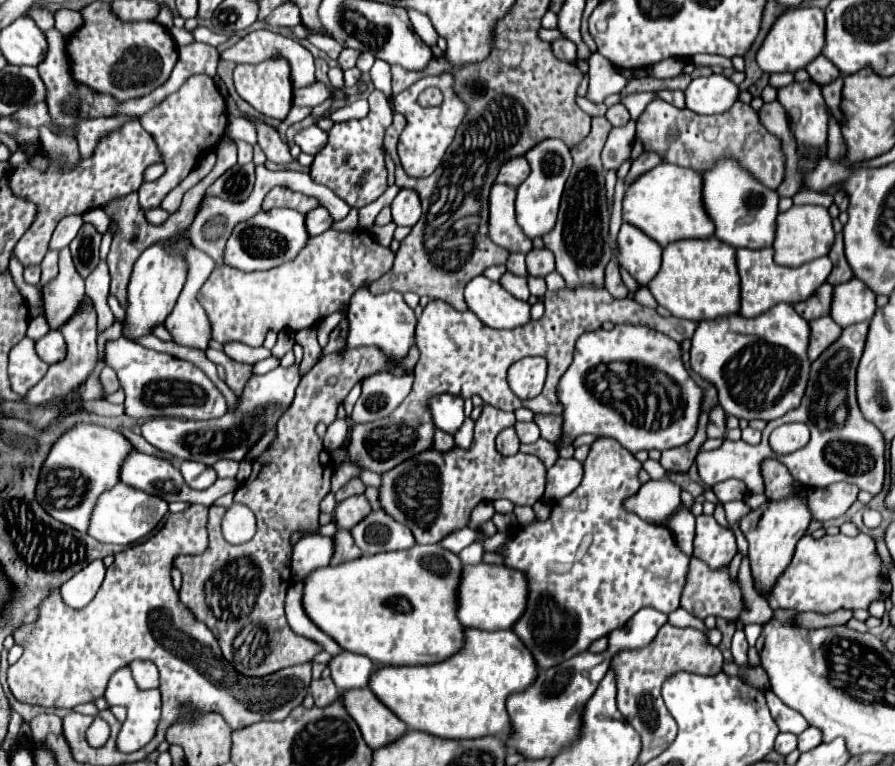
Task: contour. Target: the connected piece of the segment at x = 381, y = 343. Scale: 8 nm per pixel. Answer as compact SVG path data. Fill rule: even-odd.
M359 287L359 291L355 291L355 295L351 297L347 321L349 321L347 339L345 339L345 347L339 353L347 351L347 349L355 349L355 347L373 345L373 347L379 347L387 359L387 367L383 371L387 371L391 375L409 373L409 369L405 369L401 363L407 357L409 349L415 345L417 317L413 313L413 309L403 301L401 293L389 291L383 295L371 295L369 287Z

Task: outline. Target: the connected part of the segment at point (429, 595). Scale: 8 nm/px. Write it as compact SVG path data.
M413 545L407 551L391 551L377 555L363 555L355 561L329 565L313 571L305 579L303 607L309 619L333 637L343 649L367 655L383 667L403 665L433 665L449 659L465 647L465 627L459 623L459 579L461 559L439 545Z

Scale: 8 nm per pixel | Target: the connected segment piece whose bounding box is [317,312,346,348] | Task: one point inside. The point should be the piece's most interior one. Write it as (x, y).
(331, 322)

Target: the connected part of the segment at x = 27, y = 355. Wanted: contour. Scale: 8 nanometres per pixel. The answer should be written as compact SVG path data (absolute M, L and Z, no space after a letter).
M21 339L9 353L9 381L15 393L25 395L43 375L47 373L47 363L35 353L35 341Z

